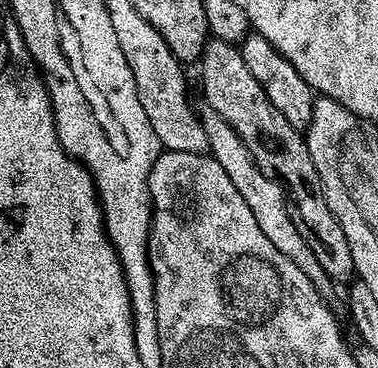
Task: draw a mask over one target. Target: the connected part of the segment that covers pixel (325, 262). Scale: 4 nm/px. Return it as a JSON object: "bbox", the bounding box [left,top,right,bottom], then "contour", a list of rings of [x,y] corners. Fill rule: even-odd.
{"bbox":[198,39,356,282],"contour":[[[209,39],[204,53],[200,55],[198,67],[200,84],[204,87],[204,100],[213,108],[209,109],[221,116],[238,134],[238,138],[246,142],[246,150],[250,150],[254,162],[258,162],[258,170],[262,170],[266,178],[280,183],[288,199],[290,218],[294,218],[298,234],[306,238],[306,246],[314,250],[318,266],[326,270],[333,282],[351,281],[356,267],[350,254],[350,242],[346,242],[346,234],[342,234],[342,226],[338,226],[338,218],[334,218],[322,194],[322,182],[310,158],[308,141],[301,129],[290,126],[286,117],[277,108],[270,106],[266,90],[258,82],[258,78],[250,74],[250,66],[242,62],[242,54],[237,45]]]}

